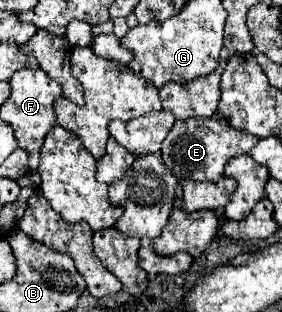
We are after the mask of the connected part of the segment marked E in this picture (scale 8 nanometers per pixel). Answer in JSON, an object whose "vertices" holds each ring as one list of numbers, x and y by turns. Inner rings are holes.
{"vertices":[[216,112,210,120,208,118,188,118,176,120,170,134,162,142,162,158,164,164,176,174,176,178,192,178,192,180,208,180,216,182,224,174,224,166,236,154,250,152,250,148,258,142,256,136,236,130,230,122]]}

